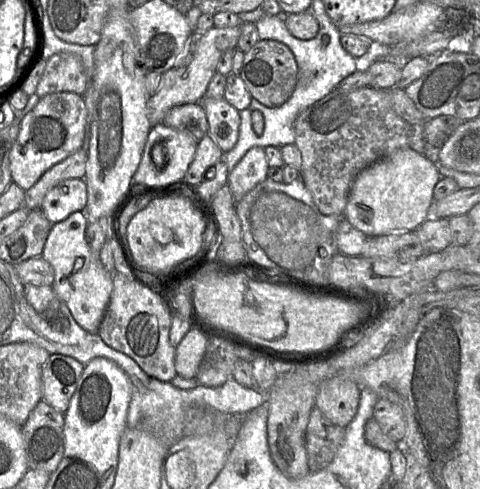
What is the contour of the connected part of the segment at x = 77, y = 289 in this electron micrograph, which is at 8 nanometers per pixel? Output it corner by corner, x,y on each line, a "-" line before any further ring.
76,211
53,224
41,256
54,269
52,288
59,300
66,303
83,329
97,333
112,294
113,275
103,267
100,257
91,252
86,239
87,225
85,211

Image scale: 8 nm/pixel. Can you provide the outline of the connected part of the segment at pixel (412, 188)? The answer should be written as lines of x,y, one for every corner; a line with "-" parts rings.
404,147
361,170
355,177
344,217
369,237
416,230
427,218
433,189
441,178
436,164
414,149

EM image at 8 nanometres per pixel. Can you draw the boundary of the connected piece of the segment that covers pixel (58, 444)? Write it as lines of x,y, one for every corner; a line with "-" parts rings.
40,400
22,426
28,467
53,473
64,453
64,414

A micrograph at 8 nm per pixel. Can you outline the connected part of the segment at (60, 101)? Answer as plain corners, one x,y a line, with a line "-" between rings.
56,92
40,98
36,106
21,119
19,135
10,151
12,183
23,190
28,190
48,169
82,148
87,122
88,111
83,95
73,92

